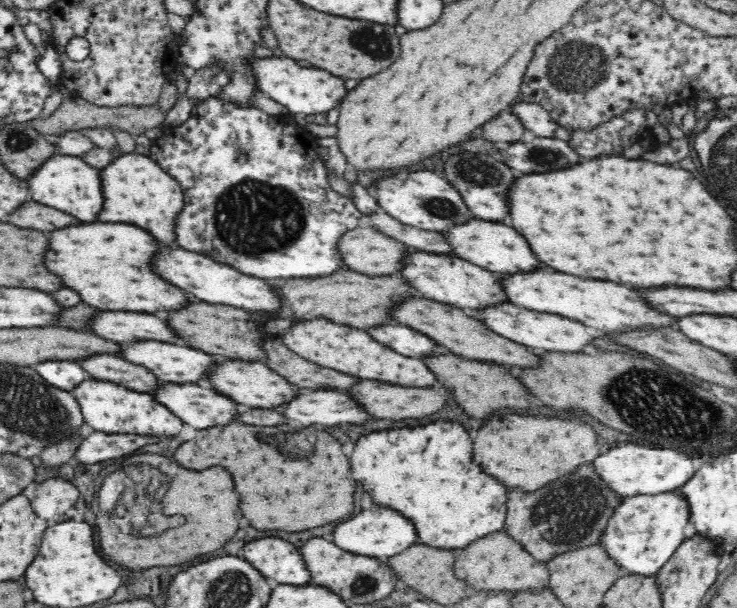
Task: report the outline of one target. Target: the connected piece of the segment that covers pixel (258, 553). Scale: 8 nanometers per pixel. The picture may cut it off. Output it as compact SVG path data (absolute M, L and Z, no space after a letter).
M258 538L244 548L244 560L248 560L260 574L278 584L308 584L308 570L300 552L280 538Z

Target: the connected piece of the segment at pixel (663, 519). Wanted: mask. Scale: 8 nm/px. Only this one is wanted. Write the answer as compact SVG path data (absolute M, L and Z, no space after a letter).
M672 492L660 496L632 496L614 508L608 520L600 546L620 568L630 574L646 577L654 576L672 556L674 548L680 546L684 536L684 526L688 524L688 508L684 508L684 498Z

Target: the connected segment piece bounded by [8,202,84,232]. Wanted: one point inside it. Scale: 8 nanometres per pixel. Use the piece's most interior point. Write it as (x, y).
(35, 215)

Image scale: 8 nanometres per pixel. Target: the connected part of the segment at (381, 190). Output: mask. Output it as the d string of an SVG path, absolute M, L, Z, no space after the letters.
M412 172L406 182L400 182L396 178L386 178L378 184L376 196L379 210L384 210L401 223L409 227L419 228L425 231L448 232L454 226L468 224L476 219L476 215L466 205L460 191L444 178L440 178L434 172Z

